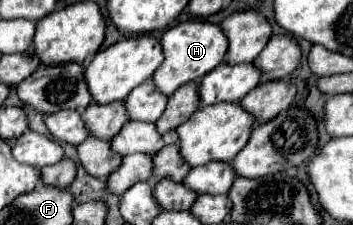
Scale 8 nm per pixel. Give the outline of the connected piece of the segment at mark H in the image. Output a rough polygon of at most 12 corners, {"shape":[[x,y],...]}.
{"shape":[[206,21],[162,35],[154,87],[170,97],[222,63],[228,39]]}

